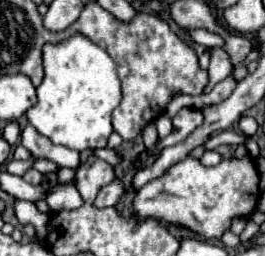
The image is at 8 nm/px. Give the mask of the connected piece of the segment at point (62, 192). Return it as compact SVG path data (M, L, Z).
M73 184L69 186L55 186L47 192L47 204L49 204L49 210L55 212L55 210L75 210L83 204L83 200L79 198L79 192L75 190Z

